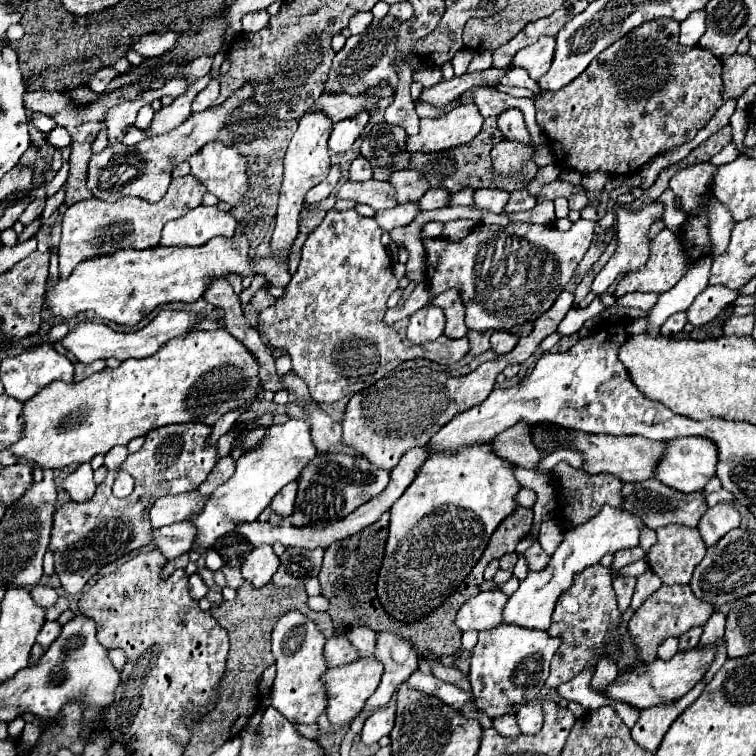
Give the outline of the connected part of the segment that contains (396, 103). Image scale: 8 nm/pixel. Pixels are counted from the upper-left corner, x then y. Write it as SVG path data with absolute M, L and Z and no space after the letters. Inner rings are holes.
M399 68L397 74L399 74L399 86L395 88L393 104L385 110L385 120L389 124L401 126L409 136L413 136L419 132L419 116L415 114L415 102L409 96L413 70Z

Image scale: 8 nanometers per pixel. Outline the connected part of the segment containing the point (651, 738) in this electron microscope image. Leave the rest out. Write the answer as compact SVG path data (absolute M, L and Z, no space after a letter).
M697 682L683 698L669 702L669 704L657 704L651 708L643 708L639 710L639 718L635 722L635 726L631 728L631 738L647 752L655 754L665 732L669 730L669 726L677 720L677 716L693 704L695 698L699 698L699 694L703 692L705 684Z

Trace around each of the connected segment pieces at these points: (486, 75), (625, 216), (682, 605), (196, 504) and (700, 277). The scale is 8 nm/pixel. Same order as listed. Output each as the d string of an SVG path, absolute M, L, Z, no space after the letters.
M489 68L489 70L483 70L483 72L467 72L467 74L459 76L459 78L441 80L441 82L435 84L433 88L425 88L419 102L435 104L435 106L439 108L441 104L449 104L451 100L459 98L463 92L467 92L467 90L471 90L471 88L475 88L475 86L481 86L481 84L485 84L485 82L497 84L501 74L503 74L503 70Z
M653 202L645 208L641 208L639 212L633 212L629 208L617 208L617 252L613 254L613 258L605 264L605 268L595 276L593 280L593 286L591 286L591 292L593 294L601 294L609 288L609 284L615 282L615 278L623 272L631 272L639 266L643 266L647 262L647 256L649 256L649 238L647 238L647 232L649 232L649 226L661 218L663 214L663 206L659 202Z
M663 584L657 592L653 592L641 604L641 608L629 620L629 632L631 632L631 636L635 636L635 644L639 644L639 656L643 656L643 662L649 664L657 658L657 646L663 640L667 640L671 636L679 638L693 626L703 626L711 618L713 610L715 608L711 604L697 600L693 596L689 584L673 584L673 586Z
M197 490L177 494L177 496L163 496L159 498L153 508L149 510L149 518L153 528L169 526L179 520L189 520L191 516L203 512L203 504L209 500L207 494L199 494Z
M705 256L703 260L697 260L687 274L669 290L663 292L655 304L655 308L649 312L647 320L651 324L649 334L659 334L659 326L673 314L673 312L681 312L687 310L693 300L697 298L699 292L703 292L707 288L707 280L709 280L709 270L711 270L711 256Z

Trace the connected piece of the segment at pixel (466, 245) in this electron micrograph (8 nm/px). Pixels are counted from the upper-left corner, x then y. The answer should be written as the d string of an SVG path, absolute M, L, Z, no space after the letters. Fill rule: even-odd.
M577 220L567 232L557 230L553 224L537 226L527 222L515 222L505 228L481 224L481 226L475 226L473 232L459 242L445 240L441 236L429 238L421 234L419 238L427 252L427 282L431 290L431 298L425 306L431 306L433 298L439 296L441 292L455 288L465 304L465 324L469 330L475 330L475 332L509 330L525 322L535 322L541 314L545 314L553 306L561 290L571 280L577 264L583 260L587 248L591 246L593 228L595 228L595 222L589 222L589 220Z

